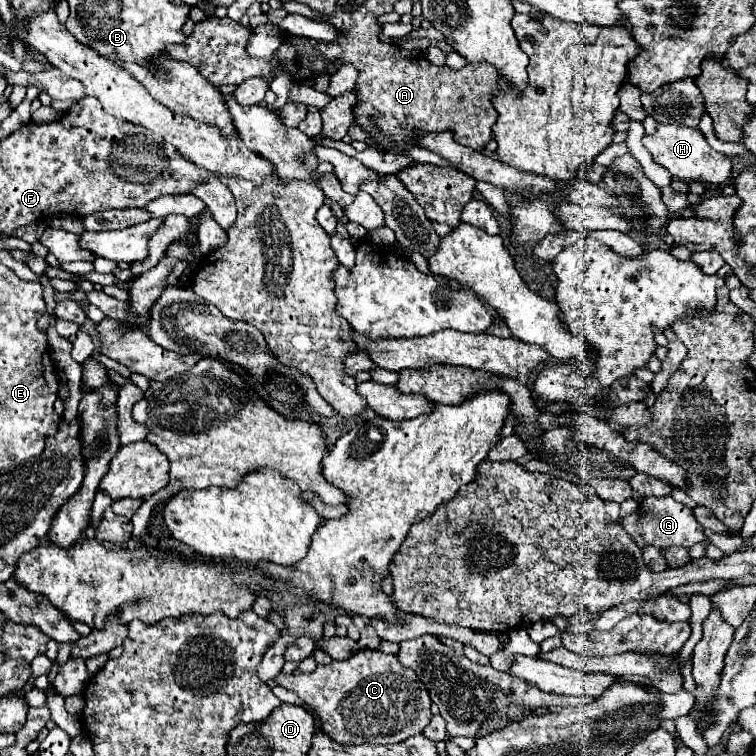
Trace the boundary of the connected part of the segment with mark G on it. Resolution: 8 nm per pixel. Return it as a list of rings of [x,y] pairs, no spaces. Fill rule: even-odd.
[[[664,496],[664,498],[644,498],[638,506],[636,512],[632,512],[630,516],[626,516],[626,520],[620,522],[622,528],[634,538],[634,542],[644,548],[648,544],[660,546],[660,548],[670,548],[670,546],[694,546],[696,542],[706,540],[704,536],[704,528],[696,522],[692,508],[676,502],[672,496]]]

